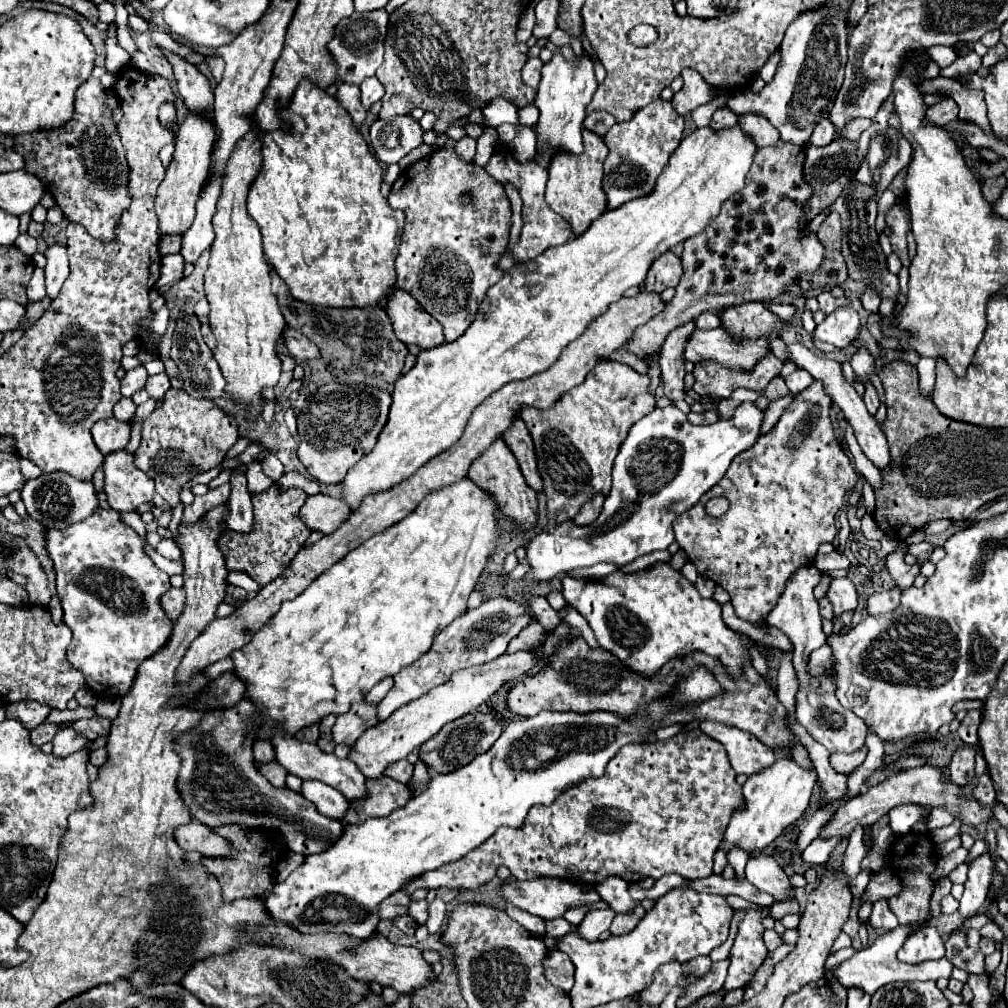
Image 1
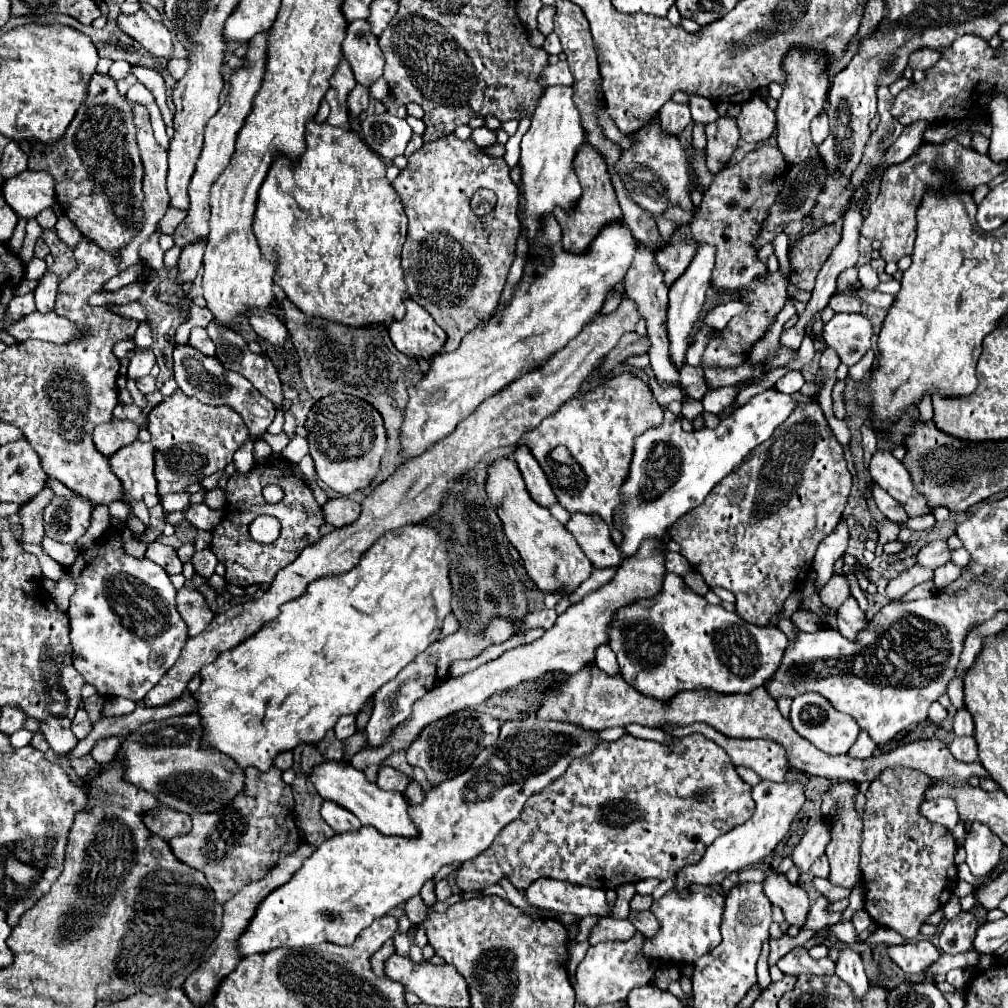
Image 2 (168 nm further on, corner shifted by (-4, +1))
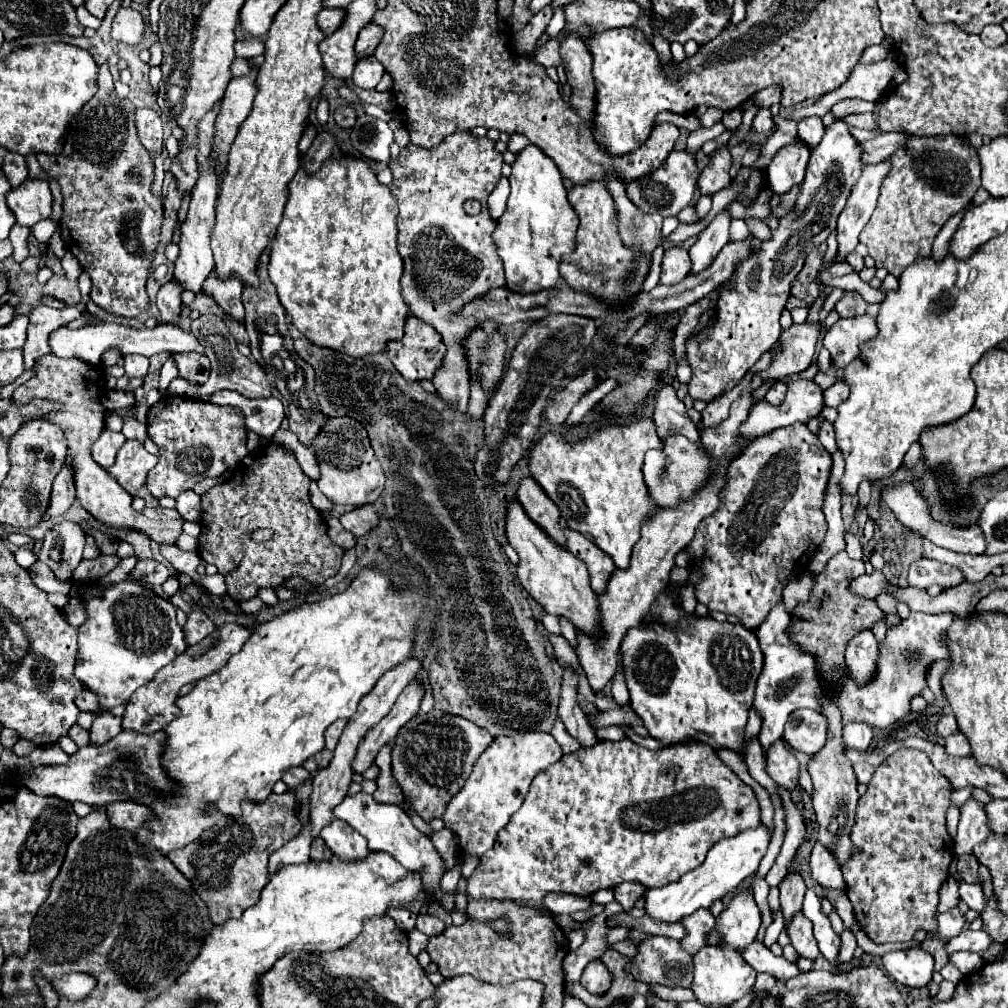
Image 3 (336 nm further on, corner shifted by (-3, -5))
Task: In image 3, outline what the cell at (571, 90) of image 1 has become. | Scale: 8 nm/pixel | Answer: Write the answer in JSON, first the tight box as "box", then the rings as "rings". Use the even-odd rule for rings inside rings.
{"box":[493,144,579,294],"rings":[[[529,144],[521,154],[517,154],[511,168],[513,174],[509,178],[511,194],[507,210],[497,220],[497,228],[493,232],[497,254],[505,264],[505,288],[517,294],[551,290],[559,282],[561,258],[575,248],[575,230],[579,220],[567,200],[559,168],[537,146]]]}

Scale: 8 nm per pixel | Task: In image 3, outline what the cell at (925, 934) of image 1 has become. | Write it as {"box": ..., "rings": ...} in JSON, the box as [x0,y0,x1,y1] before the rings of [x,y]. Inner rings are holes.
{"box":[883,948,933,988],"rings":[[[923,948],[897,950],[883,956],[885,970],[903,986],[923,988],[933,976],[933,956]]]}

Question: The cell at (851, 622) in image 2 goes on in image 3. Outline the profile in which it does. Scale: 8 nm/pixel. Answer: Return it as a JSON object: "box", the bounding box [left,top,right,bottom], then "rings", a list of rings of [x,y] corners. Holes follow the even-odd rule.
{"box":[845,630,877,684],"rings":[[[871,630],[859,632],[849,642],[845,658],[857,684],[863,684],[863,680],[869,680],[869,676],[877,672],[877,640],[873,632]]]}

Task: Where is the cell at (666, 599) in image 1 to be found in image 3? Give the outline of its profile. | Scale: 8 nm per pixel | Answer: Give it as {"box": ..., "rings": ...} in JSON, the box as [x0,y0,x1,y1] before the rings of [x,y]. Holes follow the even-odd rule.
{"box":[621,612,763,752],"rings":[[[681,612],[681,622],[675,630],[663,626],[631,628],[621,642],[621,666],[631,694],[631,708],[637,712],[649,730],[649,736],[655,738],[661,748],[695,740],[709,744],[715,750],[727,748],[739,752],[747,724],[747,710],[753,706],[755,682],[763,668],[763,654],[751,630],[741,624],[685,616]]]}

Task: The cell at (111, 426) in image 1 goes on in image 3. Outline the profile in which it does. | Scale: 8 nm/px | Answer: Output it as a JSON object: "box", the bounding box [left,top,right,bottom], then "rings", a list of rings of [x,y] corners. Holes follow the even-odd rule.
{"box":[91,428,125,470],"rings":[[[105,428],[105,430],[101,432],[101,436],[99,436],[99,440],[91,446],[91,456],[93,456],[93,460],[95,460],[101,468],[109,470],[111,464],[115,462],[115,454],[117,454],[117,450],[123,446],[123,442],[125,442],[125,436],[123,436],[121,432],[111,432],[111,430]]]}

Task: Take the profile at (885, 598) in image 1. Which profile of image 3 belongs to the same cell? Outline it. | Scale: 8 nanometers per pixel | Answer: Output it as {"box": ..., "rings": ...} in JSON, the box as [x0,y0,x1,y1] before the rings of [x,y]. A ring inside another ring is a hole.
{"box":[909,558,965,588],"rings":[[[923,558],[919,562],[913,562],[909,568],[909,586],[915,588],[929,588],[933,584],[939,584],[941,588],[955,588],[963,582],[965,576],[959,568],[953,568],[937,560]]]}

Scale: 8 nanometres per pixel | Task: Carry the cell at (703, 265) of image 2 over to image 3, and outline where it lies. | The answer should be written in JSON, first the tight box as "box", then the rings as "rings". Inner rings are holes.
{"box":[689,210,731,272],"rings":[[[721,210],[707,228],[697,236],[697,242],[691,246],[689,256],[693,262],[691,272],[703,272],[719,254],[719,250],[729,242],[729,224],[731,216],[727,210]]]}

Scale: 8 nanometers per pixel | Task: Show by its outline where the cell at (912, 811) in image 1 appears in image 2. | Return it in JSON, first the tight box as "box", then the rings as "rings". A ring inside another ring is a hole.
{"box":[920,798,958,832],"rings":[[[938,798],[938,800],[926,800],[920,804],[920,814],[940,826],[946,826],[950,832],[954,830],[954,826],[958,824],[958,812],[956,812],[956,804],[950,798]]]}

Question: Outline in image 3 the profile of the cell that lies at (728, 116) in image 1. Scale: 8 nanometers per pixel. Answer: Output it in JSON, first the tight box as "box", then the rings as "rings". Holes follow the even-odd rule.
{"box":[699,148,731,196],"rings":[[[719,148],[713,152],[709,166],[703,168],[701,176],[699,176],[699,192],[701,196],[713,196],[715,192],[723,190],[725,186],[731,184],[731,176],[729,176],[729,168],[731,168],[731,154],[727,148]]]}

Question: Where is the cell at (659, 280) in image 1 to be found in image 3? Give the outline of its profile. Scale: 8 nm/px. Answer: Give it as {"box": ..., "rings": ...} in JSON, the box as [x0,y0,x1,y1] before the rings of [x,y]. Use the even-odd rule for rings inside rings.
{"box":[661,246,689,284],"rings":[[[673,246],[665,250],[661,264],[661,284],[679,284],[689,274],[689,252],[685,248]]]}

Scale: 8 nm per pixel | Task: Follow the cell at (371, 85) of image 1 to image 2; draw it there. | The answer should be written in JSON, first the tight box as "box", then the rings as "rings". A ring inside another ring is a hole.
{"box":[348,86,370,116],"rings":[[[356,86],[350,96],[348,96],[348,110],[350,116],[360,116],[368,108],[368,98],[370,98],[370,88],[366,86]]]}

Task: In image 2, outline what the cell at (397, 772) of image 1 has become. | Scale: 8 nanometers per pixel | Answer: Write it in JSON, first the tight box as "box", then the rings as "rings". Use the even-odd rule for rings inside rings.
{"box":[376,766,410,792],"rings":[[[382,766],[380,772],[378,772],[378,782],[376,782],[376,784],[378,784],[382,790],[404,792],[406,786],[410,784],[410,778],[408,778],[404,772],[400,772],[400,770],[392,768],[392,766]]]}

